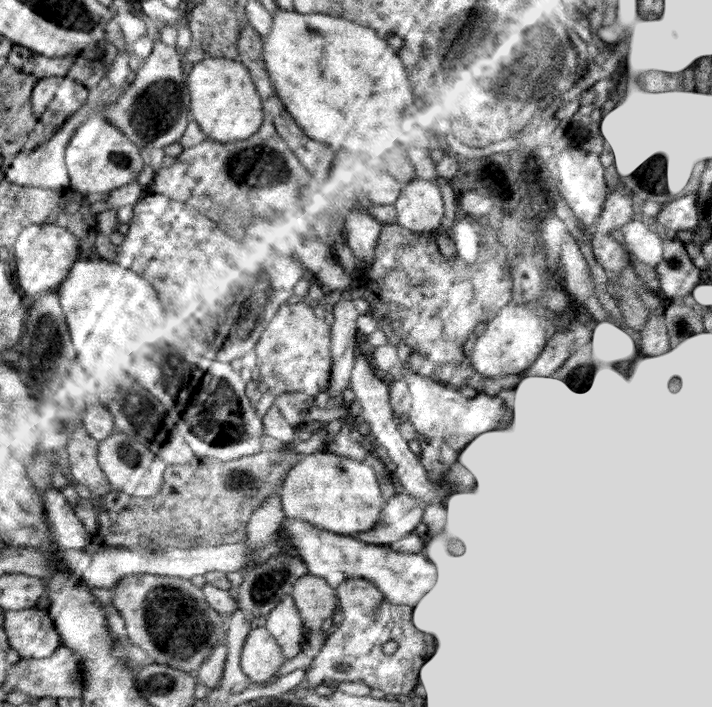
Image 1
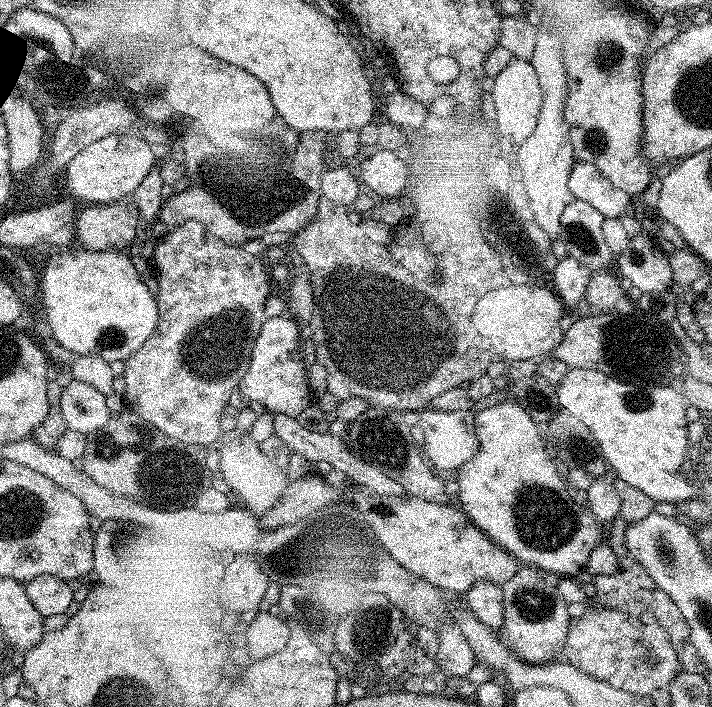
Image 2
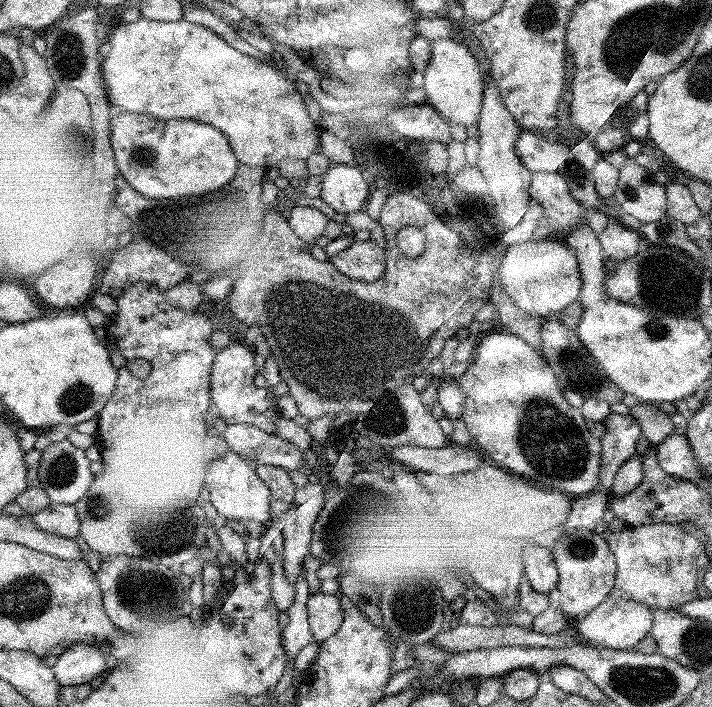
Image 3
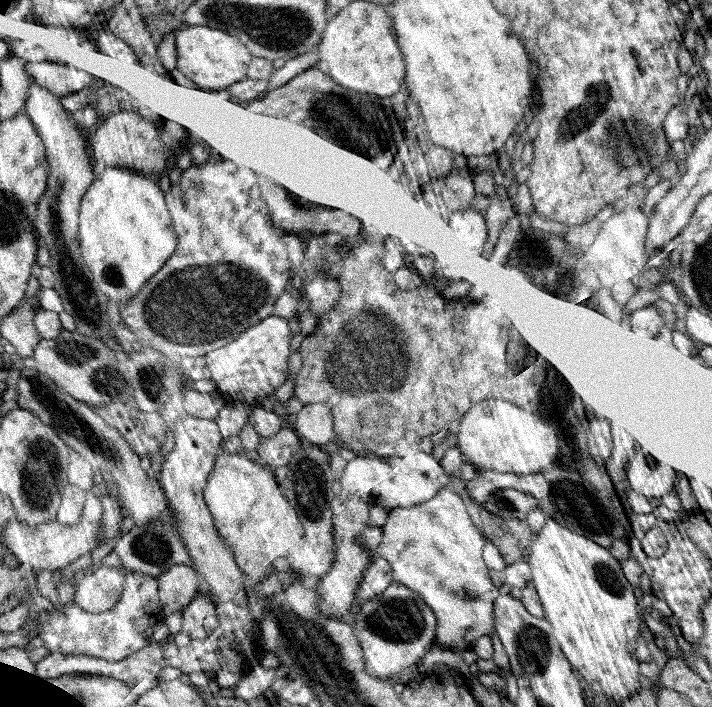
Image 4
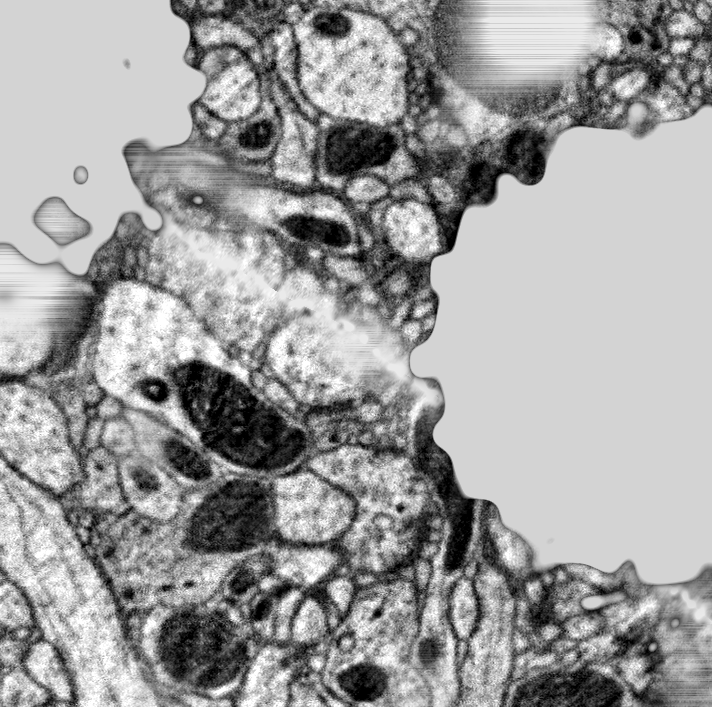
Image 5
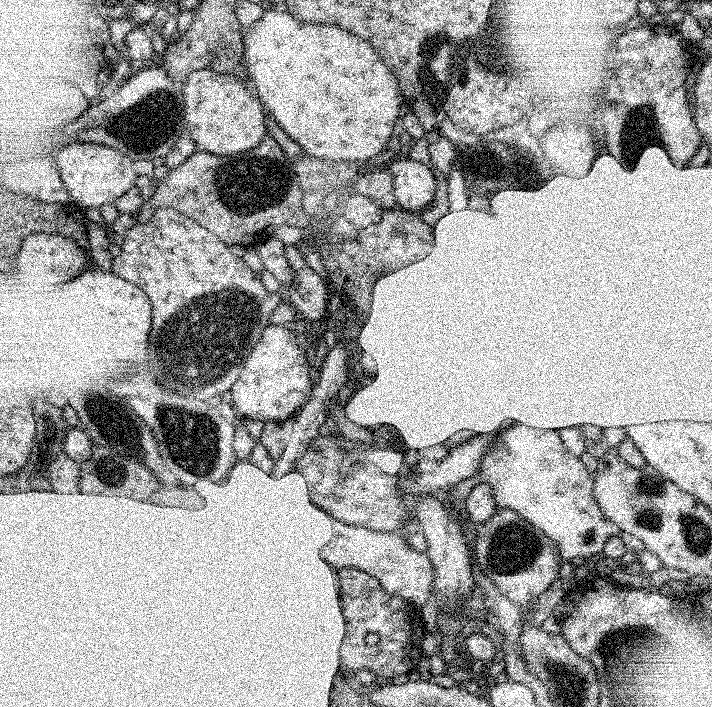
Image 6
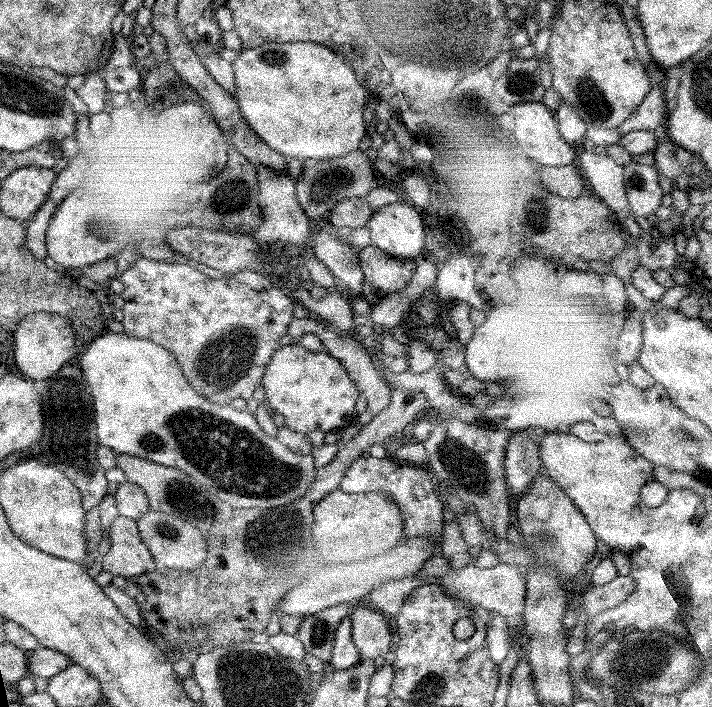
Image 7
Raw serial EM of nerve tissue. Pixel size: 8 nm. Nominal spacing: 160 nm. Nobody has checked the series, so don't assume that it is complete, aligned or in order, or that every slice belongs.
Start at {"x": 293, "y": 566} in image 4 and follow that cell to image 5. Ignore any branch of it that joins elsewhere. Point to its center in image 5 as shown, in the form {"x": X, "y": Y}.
{"x": 308, "y": 510}

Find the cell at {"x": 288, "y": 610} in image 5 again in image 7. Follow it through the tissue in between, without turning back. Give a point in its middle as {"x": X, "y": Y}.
{"x": 345, "y": 655}

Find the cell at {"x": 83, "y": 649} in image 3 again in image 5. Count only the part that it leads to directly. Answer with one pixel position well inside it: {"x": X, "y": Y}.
{"x": 6, "y": 604}

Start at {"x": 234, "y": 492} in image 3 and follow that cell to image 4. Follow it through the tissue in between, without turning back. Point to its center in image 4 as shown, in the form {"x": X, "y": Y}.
{"x": 184, "y": 476}

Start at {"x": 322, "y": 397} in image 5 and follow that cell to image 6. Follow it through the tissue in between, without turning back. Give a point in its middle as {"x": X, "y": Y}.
{"x": 276, "y": 381}

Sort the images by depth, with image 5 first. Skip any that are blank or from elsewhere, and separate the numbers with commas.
5, 7, 1, 6, 4, 2, 3

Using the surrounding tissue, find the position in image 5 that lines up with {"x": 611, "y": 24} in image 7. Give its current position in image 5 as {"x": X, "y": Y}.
{"x": 673, "y": 100}

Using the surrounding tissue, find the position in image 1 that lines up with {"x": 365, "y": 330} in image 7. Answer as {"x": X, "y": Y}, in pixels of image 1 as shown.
{"x": 372, "y": 307}

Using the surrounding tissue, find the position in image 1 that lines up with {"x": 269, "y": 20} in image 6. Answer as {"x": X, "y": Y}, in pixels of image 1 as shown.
{"x": 269, "y": 8}

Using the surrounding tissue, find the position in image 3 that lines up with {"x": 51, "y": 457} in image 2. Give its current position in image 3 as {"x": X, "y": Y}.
{"x": 50, "y": 530}

